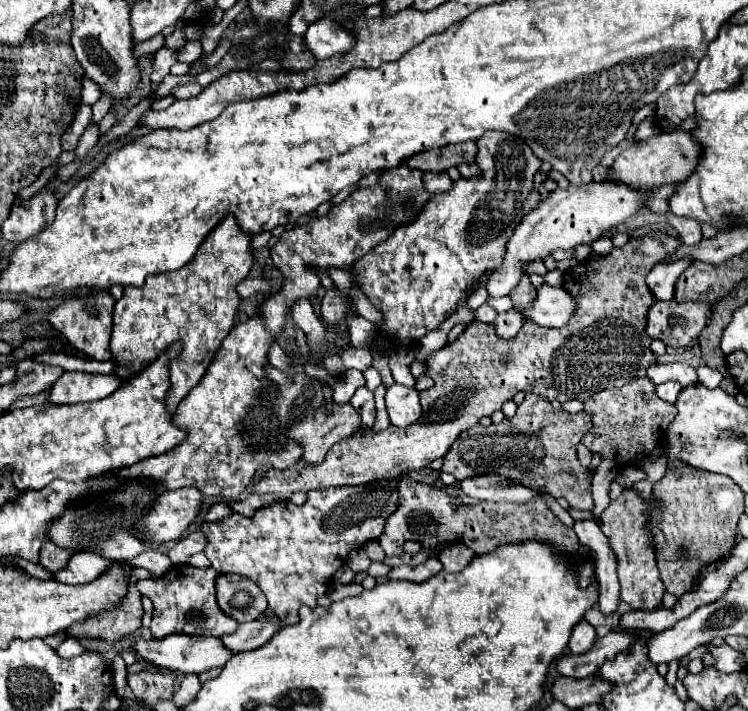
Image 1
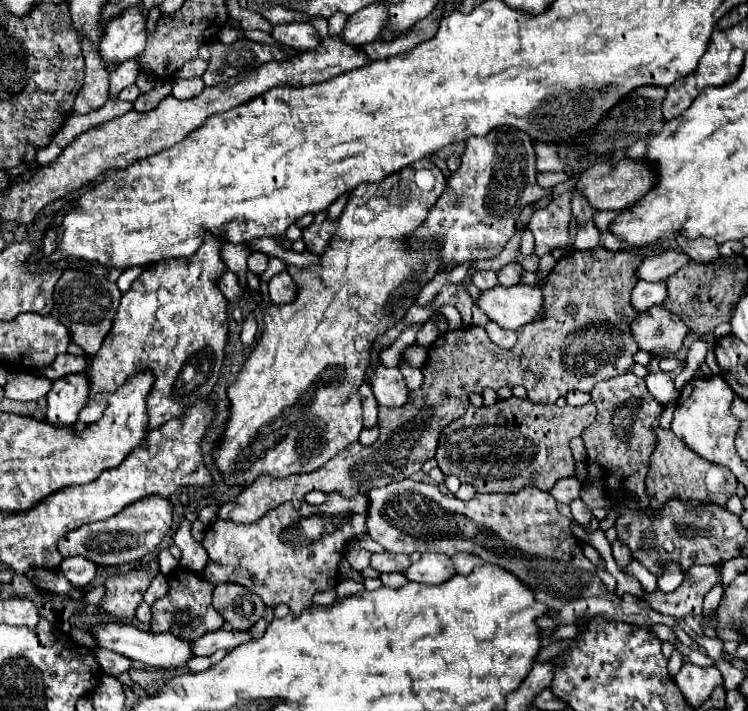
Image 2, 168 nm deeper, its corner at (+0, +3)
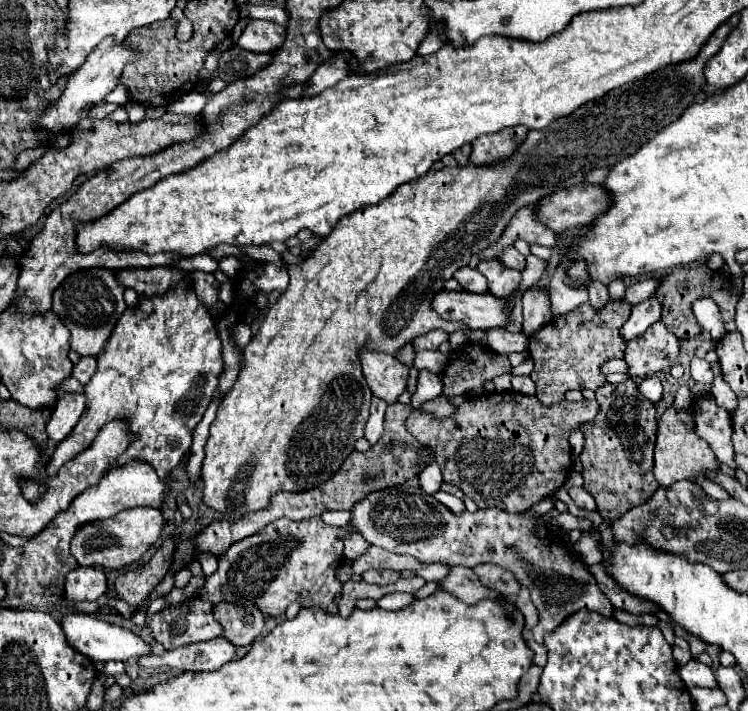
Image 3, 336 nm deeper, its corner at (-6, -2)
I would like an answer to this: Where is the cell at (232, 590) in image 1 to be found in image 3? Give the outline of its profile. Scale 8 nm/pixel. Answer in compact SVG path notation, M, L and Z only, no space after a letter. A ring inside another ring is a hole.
M219 603L213 607L215 619L223 625L223 637L233 645L251 645L263 631L263 613L257 607Z

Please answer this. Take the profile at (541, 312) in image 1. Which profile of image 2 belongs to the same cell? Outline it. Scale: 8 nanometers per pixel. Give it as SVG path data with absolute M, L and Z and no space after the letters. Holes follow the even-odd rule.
M515 284L511 288L495 286L491 290L483 290L475 304L489 316L489 320L497 322L505 330L517 330L525 326L529 320L537 320L541 316L541 286L525 286L525 284Z

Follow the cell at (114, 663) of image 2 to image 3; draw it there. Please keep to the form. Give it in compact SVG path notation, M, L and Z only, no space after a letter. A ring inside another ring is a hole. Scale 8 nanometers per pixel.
M225 637L193 643L187 647L179 647L173 651L165 651L163 655L141 657L141 667L171 667L177 671L213 671L223 667L235 657L237 647L227 643Z

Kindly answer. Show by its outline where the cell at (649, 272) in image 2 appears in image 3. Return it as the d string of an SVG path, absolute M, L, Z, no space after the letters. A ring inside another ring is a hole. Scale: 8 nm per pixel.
M651 277L651 279L641 279L641 281L633 283L633 285L629 285L627 293L625 293L625 301L631 303L631 305L637 305L637 303L649 299L655 293L655 289L659 287L659 281L661 279Z

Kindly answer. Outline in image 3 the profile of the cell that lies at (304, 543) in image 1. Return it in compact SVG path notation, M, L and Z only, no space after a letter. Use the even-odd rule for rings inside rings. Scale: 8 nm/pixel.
M281 517L267 525L267 529L231 545L231 549L217 559L219 567L205 579L199 597L213 605L221 601L257 605L271 617L283 615L293 601L303 607L319 605L325 611L337 611L335 597L341 593L341 583L335 571L343 559L343 539L353 531L355 527L351 523L333 527L323 523L321 517L311 517L307 521L287 521L287 517Z

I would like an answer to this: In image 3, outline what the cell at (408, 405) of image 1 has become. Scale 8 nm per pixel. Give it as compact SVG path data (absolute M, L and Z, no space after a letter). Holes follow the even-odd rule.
M365 351L359 357L371 393L383 399L387 405L393 405L407 389L409 369L389 353Z

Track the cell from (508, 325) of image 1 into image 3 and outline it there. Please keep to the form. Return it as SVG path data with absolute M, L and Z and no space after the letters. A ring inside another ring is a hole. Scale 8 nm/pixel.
M487 329L487 345L499 353L499 355L509 355L513 351L523 351L527 349L527 339L523 333L511 333L507 329Z

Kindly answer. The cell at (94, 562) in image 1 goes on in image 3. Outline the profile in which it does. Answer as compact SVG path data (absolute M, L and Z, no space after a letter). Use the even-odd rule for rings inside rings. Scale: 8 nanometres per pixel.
M79 566L68 573L64 585L64 596L73 601L97 601L107 591L105 573L97 567Z

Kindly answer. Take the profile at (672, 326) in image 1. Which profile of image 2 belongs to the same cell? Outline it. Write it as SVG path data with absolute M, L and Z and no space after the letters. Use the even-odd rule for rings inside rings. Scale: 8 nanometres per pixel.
M661 306L649 308L631 322L631 334L637 340L639 350L651 354L651 358L675 356L687 336L685 324Z

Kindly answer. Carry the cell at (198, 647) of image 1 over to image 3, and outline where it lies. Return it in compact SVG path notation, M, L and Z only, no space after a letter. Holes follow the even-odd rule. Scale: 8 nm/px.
M71 613L67 615L63 621L61 621L61 627L67 635L67 641L73 649L77 649L79 653L91 657L91 661L133 661L133 659L139 659L139 657L145 657L145 655L153 655L151 647L139 637L135 635L133 631L127 631L119 625L111 625L107 621L101 621L101 619L95 619L93 615L85 615L85 613Z

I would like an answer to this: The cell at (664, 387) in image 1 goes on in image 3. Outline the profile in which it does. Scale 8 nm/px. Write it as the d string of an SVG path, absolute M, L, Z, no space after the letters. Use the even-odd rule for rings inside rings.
M647 377L645 381L639 383L639 391L653 403L659 403L663 399L663 385L659 381L659 377Z

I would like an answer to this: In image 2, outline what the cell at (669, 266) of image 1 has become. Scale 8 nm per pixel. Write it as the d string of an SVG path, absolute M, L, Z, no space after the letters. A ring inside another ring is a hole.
M639 280L631 292L631 306L637 314L643 314L651 306L661 304L661 300L665 300L665 282L649 284Z

